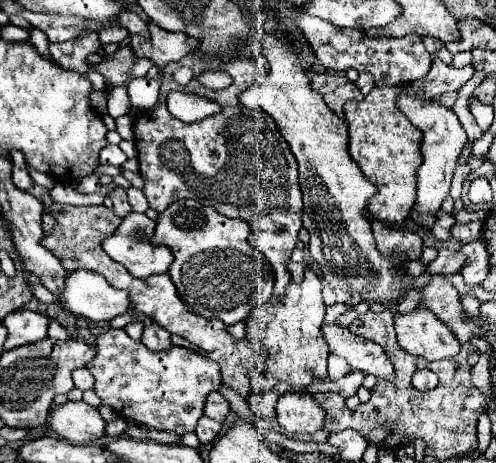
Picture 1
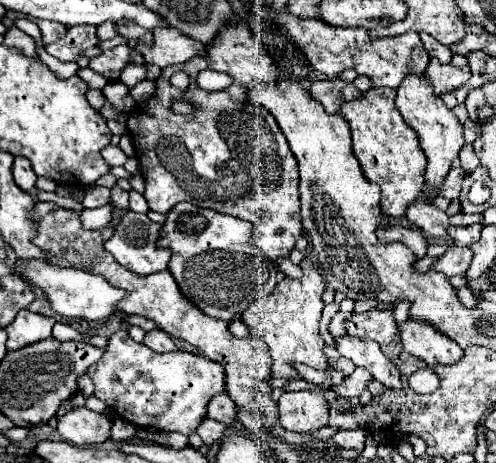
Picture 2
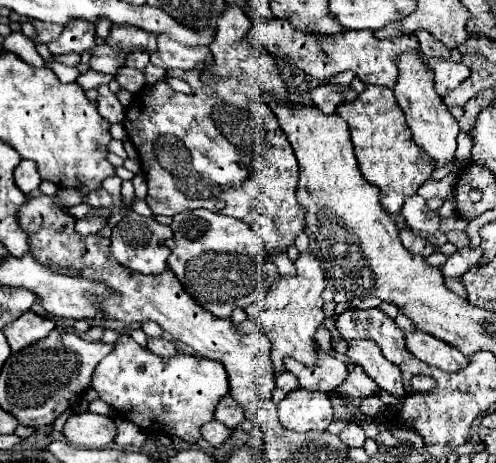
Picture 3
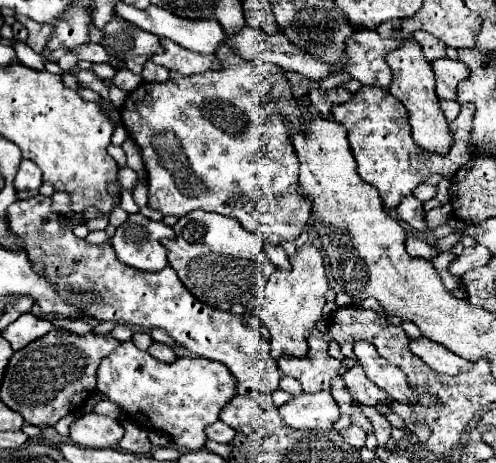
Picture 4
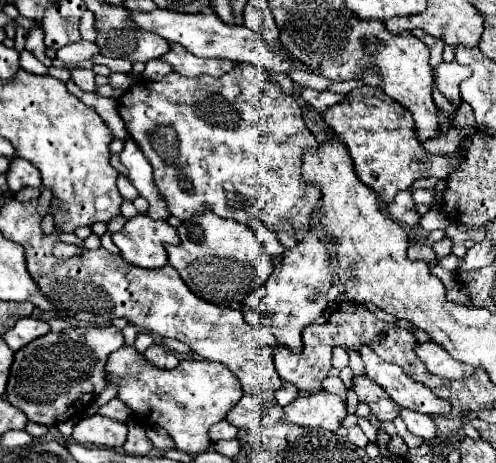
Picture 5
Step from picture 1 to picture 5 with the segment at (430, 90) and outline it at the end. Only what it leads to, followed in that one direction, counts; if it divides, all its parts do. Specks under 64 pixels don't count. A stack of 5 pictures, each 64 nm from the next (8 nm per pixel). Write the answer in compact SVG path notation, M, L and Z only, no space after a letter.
M442 62L436 66L436 86L444 94L444 98L448 102L452 102L454 106L462 104L460 82L470 76L472 76L472 70L468 66L458 64L458 62L448 62L448 64Z

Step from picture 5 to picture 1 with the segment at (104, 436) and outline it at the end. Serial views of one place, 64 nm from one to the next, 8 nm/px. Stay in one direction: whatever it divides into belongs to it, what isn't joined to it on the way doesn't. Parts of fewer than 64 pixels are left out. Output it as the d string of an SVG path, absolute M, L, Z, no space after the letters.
M68 402L52 408L50 428L72 444L92 444L106 434L106 420L86 402Z

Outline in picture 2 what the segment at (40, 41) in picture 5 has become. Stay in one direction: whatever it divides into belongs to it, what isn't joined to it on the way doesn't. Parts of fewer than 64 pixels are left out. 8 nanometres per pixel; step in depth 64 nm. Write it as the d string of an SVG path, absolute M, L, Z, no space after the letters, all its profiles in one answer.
M38 20L36 24L38 24L40 32L42 32L42 42L44 42L44 44L56 42L56 40L60 40L60 38L66 34L66 26L64 26L64 24L58 24L58 22Z

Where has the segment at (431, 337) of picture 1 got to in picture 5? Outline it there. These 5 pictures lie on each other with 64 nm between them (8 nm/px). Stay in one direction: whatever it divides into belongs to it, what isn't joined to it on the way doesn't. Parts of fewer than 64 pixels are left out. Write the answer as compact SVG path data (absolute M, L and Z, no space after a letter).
M432 340L416 346L416 354L426 364L430 374L436 374L436 376L442 376L448 380L466 378L476 370L472 366L466 366L466 364L460 364L458 360L454 360L444 348L440 348L440 344L436 344Z

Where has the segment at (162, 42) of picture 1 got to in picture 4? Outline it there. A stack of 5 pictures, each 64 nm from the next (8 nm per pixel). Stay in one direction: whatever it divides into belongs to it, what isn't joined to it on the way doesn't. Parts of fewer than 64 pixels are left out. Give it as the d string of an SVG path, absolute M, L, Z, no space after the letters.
M162 40L164 52L156 54L152 58L152 62L166 66L168 70L176 70L184 76L192 76L192 74L200 74L206 70L220 70L222 64L216 56L204 56L204 54L196 54L190 52L186 48L180 48L176 42L172 40Z

